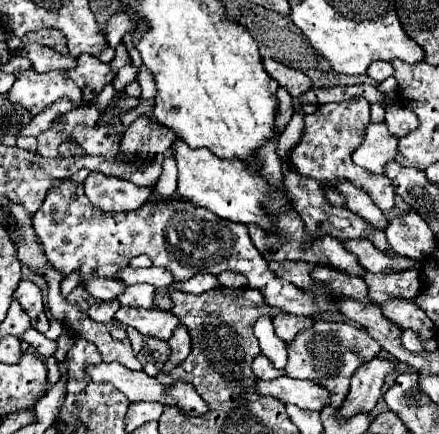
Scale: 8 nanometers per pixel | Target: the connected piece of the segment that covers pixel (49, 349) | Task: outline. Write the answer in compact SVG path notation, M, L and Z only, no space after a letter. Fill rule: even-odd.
M30 327L30 329L26 329L26 331L22 333L22 341L26 341L30 347L34 347L34 349L36 349L36 353L38 353L38 355L42 355L42 357L54 355L56 341L46 339L46 337L44 337L42 333L38 333L34 327Z

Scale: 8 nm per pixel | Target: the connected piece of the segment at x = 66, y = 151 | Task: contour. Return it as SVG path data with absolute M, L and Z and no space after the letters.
M68 139L68 141L64 141L64 143L60 145L60 155L62 155L62 157L82 157L82 155L86 155L86 153L84 153L84 149L80 149L72 139Z

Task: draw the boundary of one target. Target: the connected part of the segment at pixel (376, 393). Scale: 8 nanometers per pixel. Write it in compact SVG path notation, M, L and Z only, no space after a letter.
M374 357L366 361L350 381L350 393L340 409L342 417L352 417L354 413L370 413L382 395L382 383L386 377L396 373L396 363L386 357Z

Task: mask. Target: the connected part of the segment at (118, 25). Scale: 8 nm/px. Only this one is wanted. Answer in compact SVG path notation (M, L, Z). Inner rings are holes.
M120 11L120 13L112 15L112 19L110 19L108 25L106 25L106 33L104 33L108 47L116 49L116 45L122 41L122 37L124 37L128 31L132 31L134 27L136 27L136 23L134 23L126 13Z

